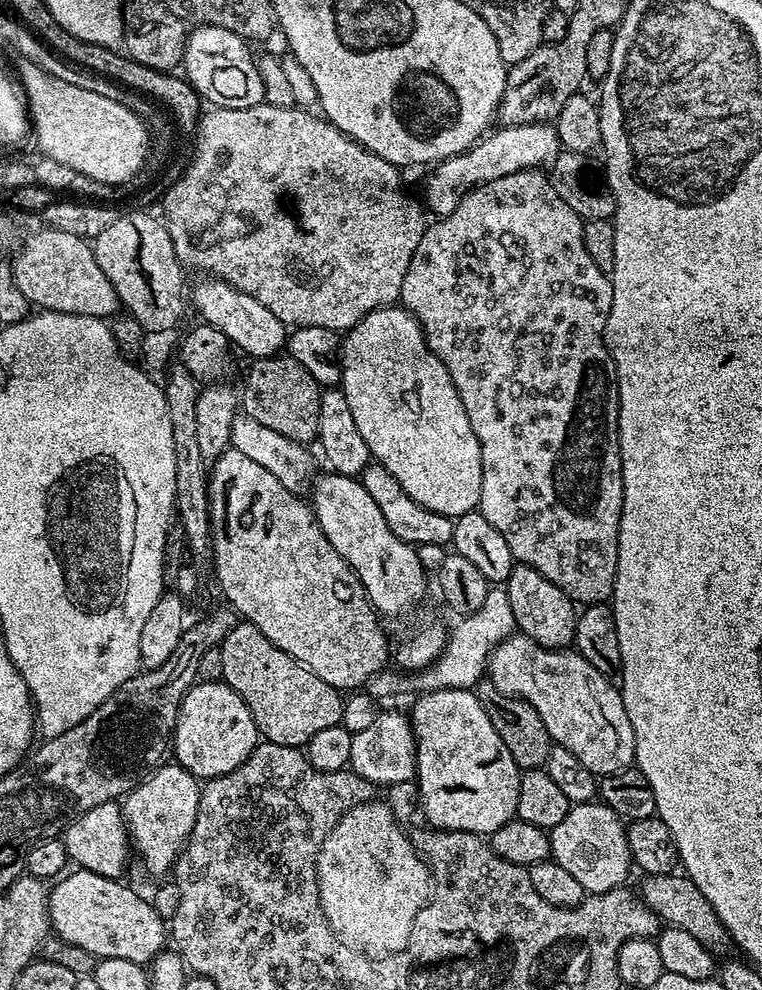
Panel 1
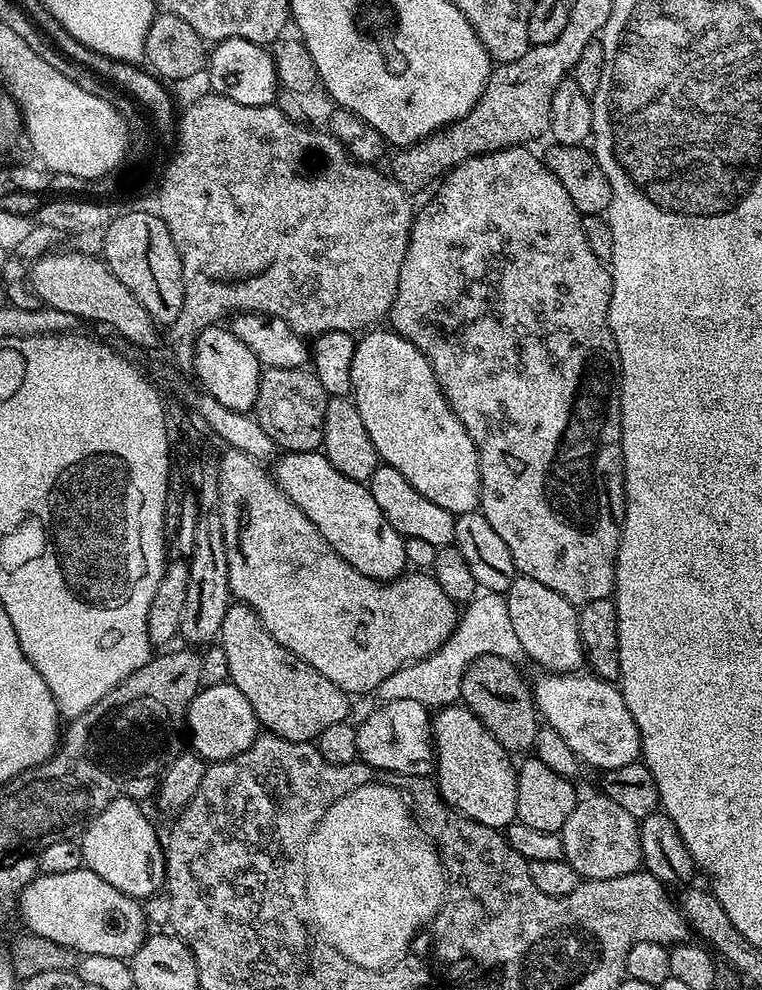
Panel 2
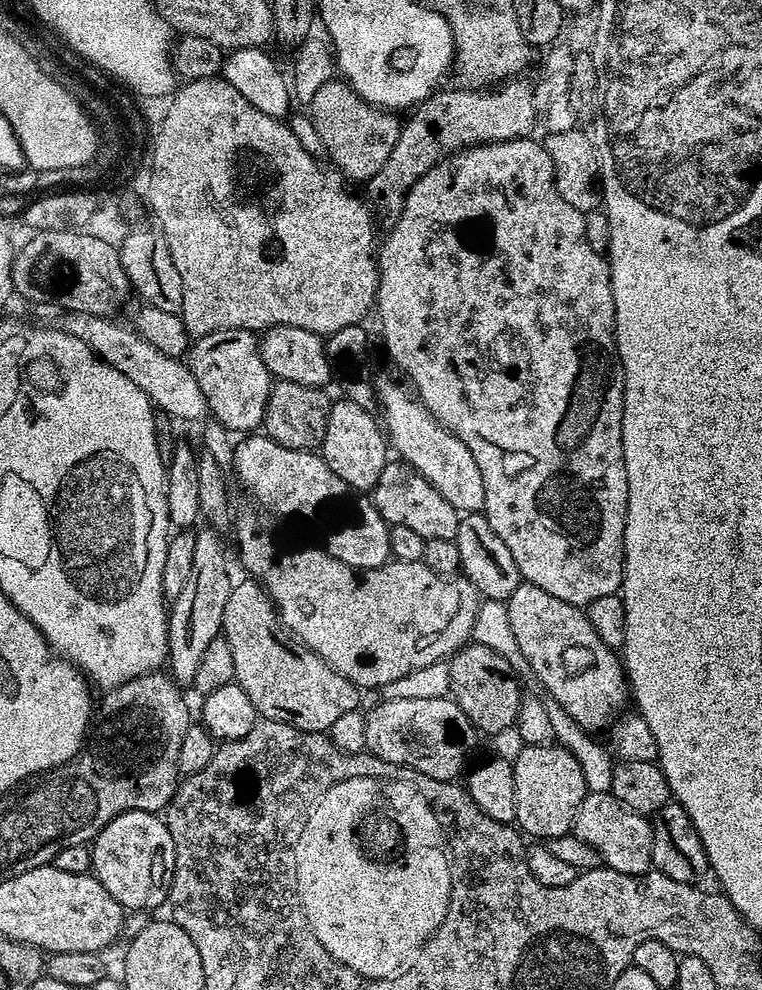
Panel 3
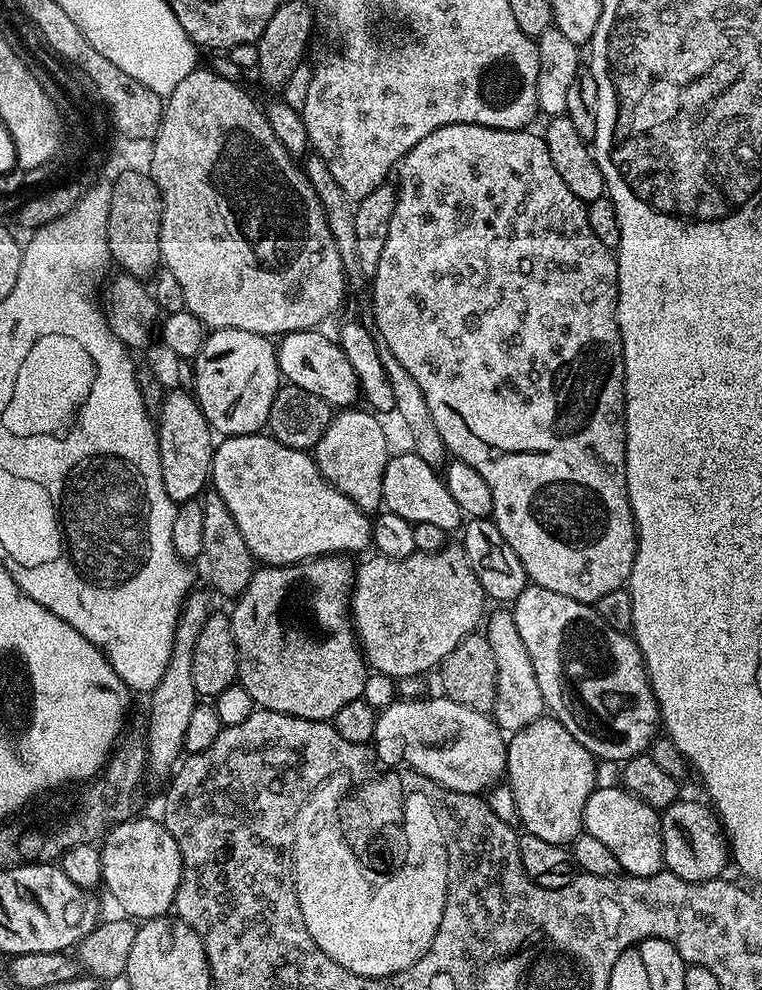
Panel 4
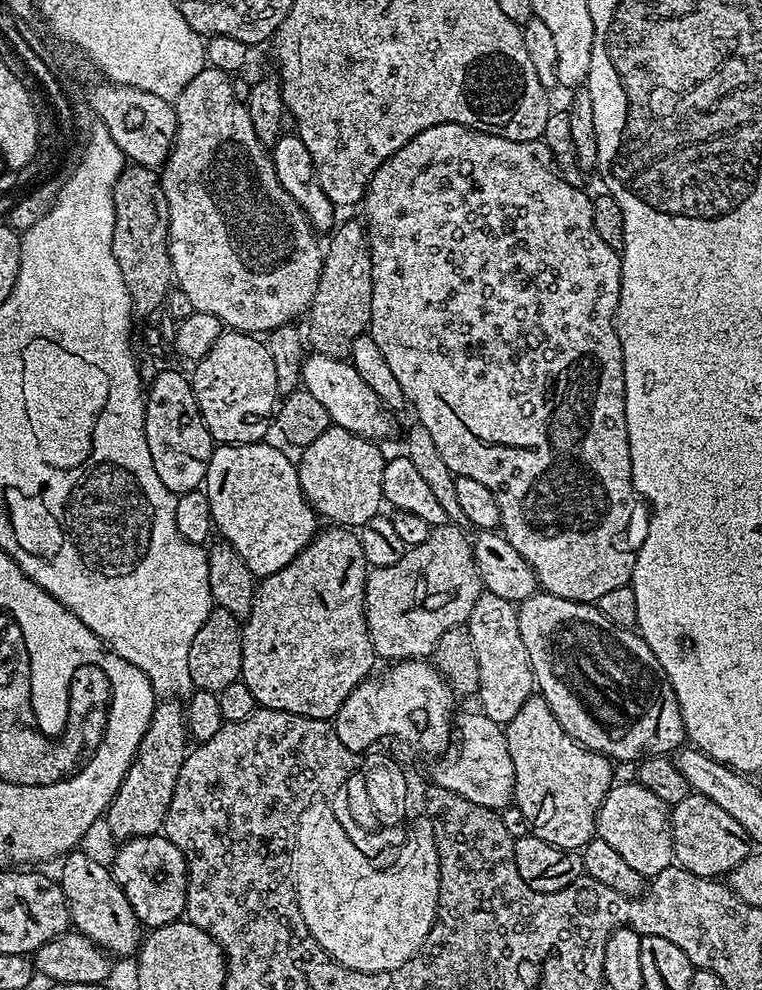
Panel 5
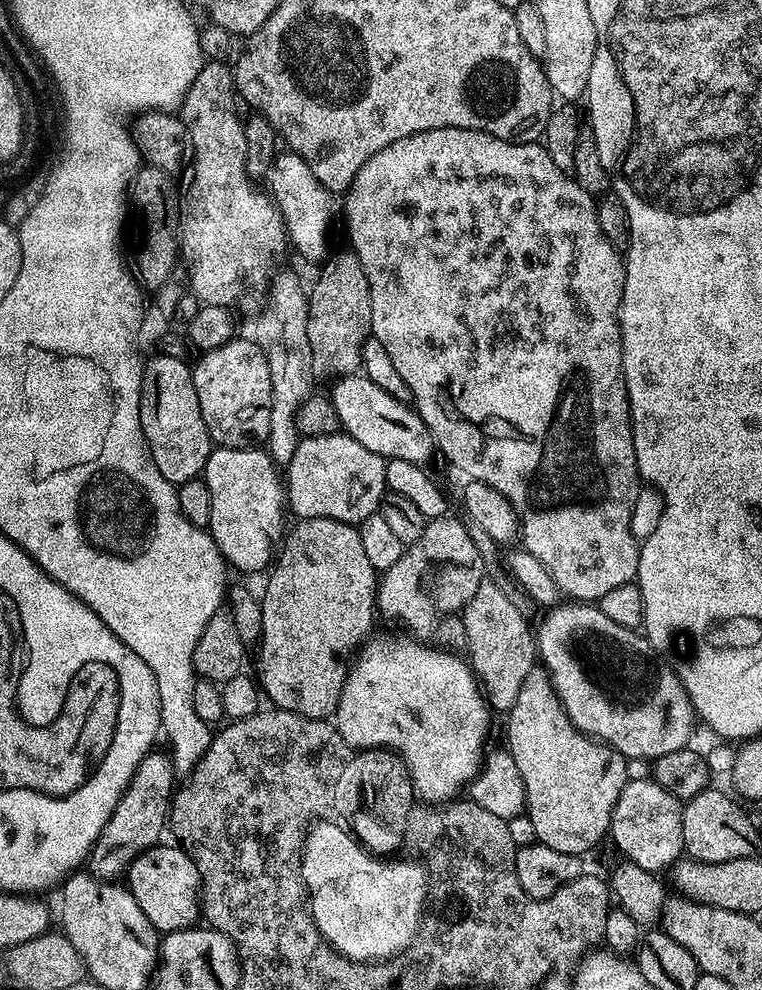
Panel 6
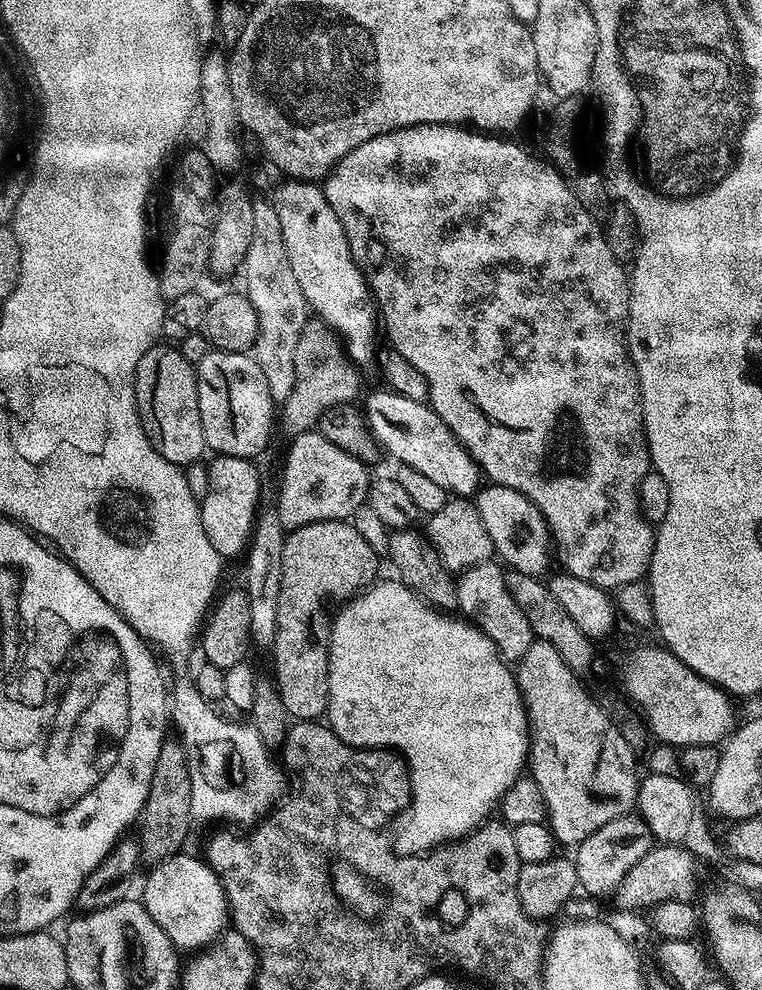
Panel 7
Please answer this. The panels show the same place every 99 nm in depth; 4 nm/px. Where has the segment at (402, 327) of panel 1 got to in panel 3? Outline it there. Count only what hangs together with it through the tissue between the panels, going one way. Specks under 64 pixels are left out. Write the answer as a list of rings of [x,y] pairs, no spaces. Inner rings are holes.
[[[384,380],[381,384],[377,383],[375,389],[379,411],[381,413],[384,411],[382,424],[386,429],[386,439],[391,451],[411,468],[419,470],[434,486],[434,490],[438,490],[438,494],[442,494],[442,498],[446,498],[446,502],[450,502],[450,506],[457,508],[461,514],[480,512],[484,507],[486,490],[482,482],[482,470],[478,470],[478,462],[474,462],[474,454],[470,454],[470,450],[466,450],[466,442],[454,438],[454,434],[450,434],[450,430],[443,428],[432,417],[427,406],[409,389],[408,393],[398,381]]]

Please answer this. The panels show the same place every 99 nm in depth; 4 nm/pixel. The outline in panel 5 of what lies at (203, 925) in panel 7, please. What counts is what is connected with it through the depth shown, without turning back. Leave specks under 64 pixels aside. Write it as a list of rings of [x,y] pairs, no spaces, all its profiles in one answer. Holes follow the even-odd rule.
[[[157,834],[154,836],[134,836],[119,845],[116,857],[110,860],[112,877],[120,883],[120,889],[126,894],[134,914],[140,919],[145,929],[161,928],[167,924],[181,919],[188,907],[188,861],[184,859],[182,850],[174,846],[167,836]]]

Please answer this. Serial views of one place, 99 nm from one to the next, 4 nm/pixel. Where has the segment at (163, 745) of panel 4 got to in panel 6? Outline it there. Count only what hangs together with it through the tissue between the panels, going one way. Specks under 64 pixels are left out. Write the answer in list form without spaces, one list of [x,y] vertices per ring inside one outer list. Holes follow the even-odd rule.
[[[153,750],[142,758],[114,814],[110,814],[102,834],[88,854],[86,868],[95,880],[119,881],[127,873],[128,867],[147,848],[157,847],[161,843],[160,831],[163,828],[165,831],[166,817],[169,815],[170,801],[174,795],[172,776],[174,777],[172,761],[165,753],[163,756],[159,750]]]

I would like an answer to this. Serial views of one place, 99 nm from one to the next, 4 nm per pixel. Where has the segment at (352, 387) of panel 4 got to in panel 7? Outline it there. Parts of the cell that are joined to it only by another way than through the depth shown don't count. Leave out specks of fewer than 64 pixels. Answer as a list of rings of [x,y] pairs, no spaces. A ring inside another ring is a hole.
[[[383,391],[370,393],[368,401],[364,406],[362,404],[363,420],[376,443],[396,462],[426,474],[426,478],[442,486],[442,490],[453,497],[471,497],[481,487],[482,473],[460,440],[438,418],[436,411],[427,403],[410,402],[410,398],[402,398],[396,392]]]

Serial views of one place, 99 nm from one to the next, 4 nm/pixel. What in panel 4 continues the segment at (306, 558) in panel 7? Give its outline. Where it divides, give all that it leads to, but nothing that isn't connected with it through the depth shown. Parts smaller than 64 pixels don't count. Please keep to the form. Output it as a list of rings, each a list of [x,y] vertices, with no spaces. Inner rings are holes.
[[[333,554],[331,556],[318,556],[314,560],[306,560],[302,564],[295,566],[260,566],[255,569],[253,577],[250,578],[249,585],[246,586],[243,593],[235,597],[236,604],[230,609],[232,617],[232,629],[234,630],[234,642],[236,643],[236,653],[240,659],[240,671],[238,673],[238,683],[250,694],[253,705],[270,712],[281,712],[287,716],[297,716],[303,720],[322,720],[331,721],[342,710],[342,706],[353,704],[355,700],[361,699],[365,694],[364,687],[368,684],[370,669],[364,659],[364,654],[360,650],[360,645],[356,639],[356,633],[353,629],[350,619],[350,597],[352,594],[352,585],[356,582],[355,563],[351,564],[349,557],[344,554]],[[287,608],[297,608],[310,623],[316,627],[316,633],[311,636],[304,628],[299,628],[296,624],[288,624],[284,617],[284,611]]]

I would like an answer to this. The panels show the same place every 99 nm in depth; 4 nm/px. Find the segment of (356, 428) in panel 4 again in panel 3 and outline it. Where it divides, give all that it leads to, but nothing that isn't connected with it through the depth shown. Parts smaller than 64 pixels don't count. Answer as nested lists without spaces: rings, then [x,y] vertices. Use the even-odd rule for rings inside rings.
[[[340,398],[328,410],[322,455],[326,466],[330,466],[330,470],[334,470],[334,474],[338,474],[338,478],[342,478],[342,482],[346,482],[353,490],[371,490],[388,464],[390,445],[382,431],[381,421],[373,413],[362,410],[358,402]]]

